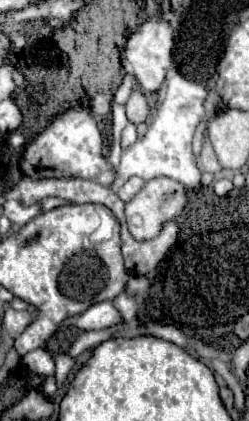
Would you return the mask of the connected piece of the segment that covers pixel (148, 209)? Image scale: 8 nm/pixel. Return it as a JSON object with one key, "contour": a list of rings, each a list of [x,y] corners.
{"contour":[[[154,178],[144,184],[144,188],[126,202],[126,222],[128,230],[136,240],[150,240],[160,234],[162,226],[170,220],[176,220],[188,204],[188,188],[172,178]]]}

